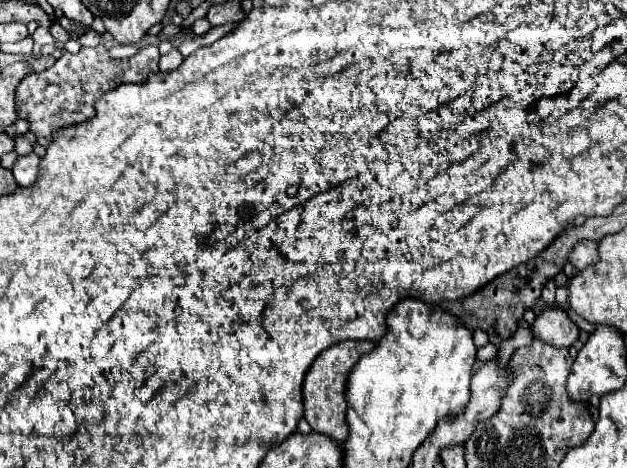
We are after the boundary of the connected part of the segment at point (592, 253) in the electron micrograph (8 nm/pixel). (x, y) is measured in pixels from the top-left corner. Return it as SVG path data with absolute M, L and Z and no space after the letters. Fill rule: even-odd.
M581 241L573 247L573 253L569 257L569 261L577 267L577 269L585 269L593 263L599 261L599 241Z

